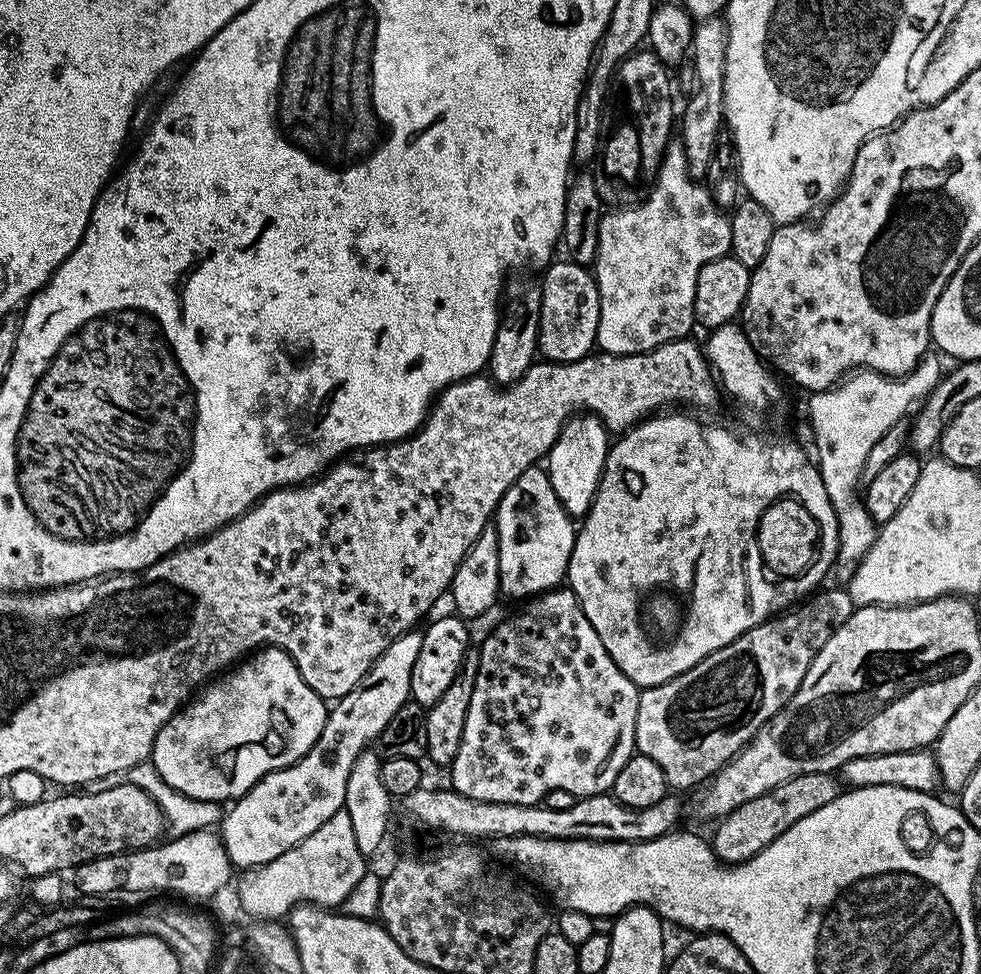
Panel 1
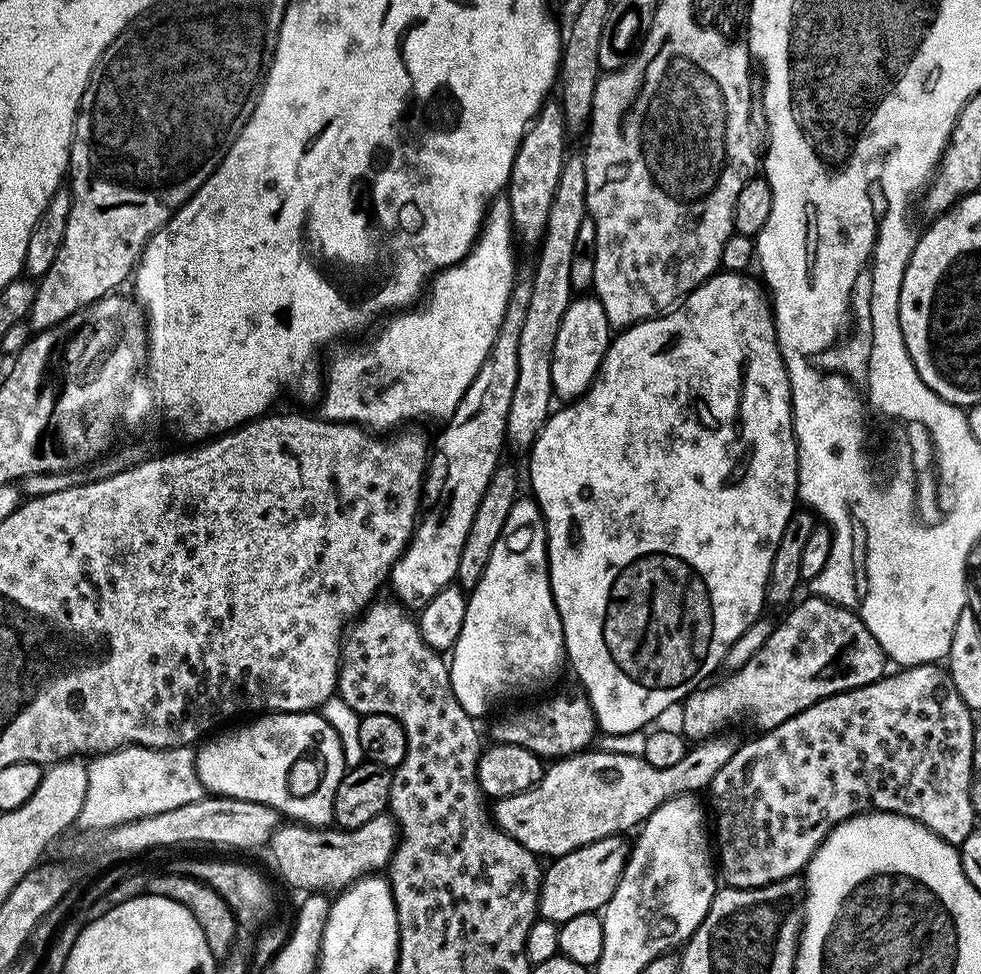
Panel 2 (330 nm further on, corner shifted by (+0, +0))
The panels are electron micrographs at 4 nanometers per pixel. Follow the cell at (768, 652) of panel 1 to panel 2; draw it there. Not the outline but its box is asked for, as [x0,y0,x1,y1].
[679,596,886,742]

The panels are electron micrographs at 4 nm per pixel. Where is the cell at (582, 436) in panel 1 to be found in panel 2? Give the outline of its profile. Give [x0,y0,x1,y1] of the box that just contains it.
[550,295,610,402]

